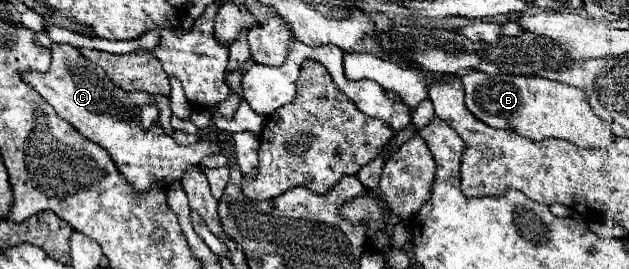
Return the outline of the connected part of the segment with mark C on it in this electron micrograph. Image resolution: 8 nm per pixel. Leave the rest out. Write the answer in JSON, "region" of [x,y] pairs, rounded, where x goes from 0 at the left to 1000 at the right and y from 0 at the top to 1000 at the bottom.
{"region":[[[83,164],[83,245],[76,268],[38,268],[35,290],[51,320],[92,424],[108,446],[130,506],[169,550],[184,602],[188,632],[203,662],[203,677],[216,706],[235,706],[242,669],[248,662],[258,691],[270,691],[273,677],[293,654],[299,617],[318,610],[318,595],[331,572],[343,572],[353,558],[343,528],[315,520],[305,543],[286,543],[273,506],[261,498],[254,468],[238,483],[223,476],[219,394],[203,372],[203,349],[178,312],[178,297],[165,275],[165,260],[134,216],[124,178],[111,164]]]}

